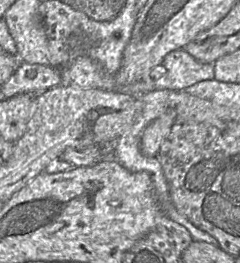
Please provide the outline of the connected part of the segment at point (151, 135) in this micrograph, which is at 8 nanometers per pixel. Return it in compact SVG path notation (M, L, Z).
M168 108L145 128L140 140L140 150L145 156L157 157L162 143L176 123L176 118L176 110Z

